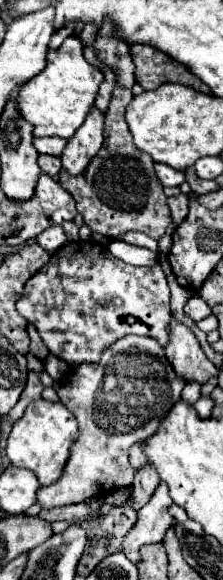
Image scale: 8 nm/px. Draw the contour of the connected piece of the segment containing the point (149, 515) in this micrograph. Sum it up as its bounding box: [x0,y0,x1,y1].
[124,483,174,563]

